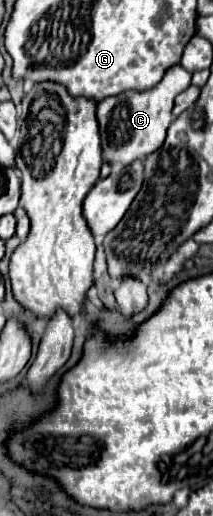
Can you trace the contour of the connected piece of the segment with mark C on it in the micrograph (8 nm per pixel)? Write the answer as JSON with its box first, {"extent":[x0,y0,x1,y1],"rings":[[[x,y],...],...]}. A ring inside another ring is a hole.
{"extent":[98,64,192,164],"rings":[[[180,64],[166,70],[162,80],[150,90],[126,90],[116,96],[106,96],[98,104],[100,136],[102,136],[102,158],[110,164],[130,164],[136,158],[152,154],[162,146],[166,130],[172,122],[174,98],[190,86],[192,74]]]}

